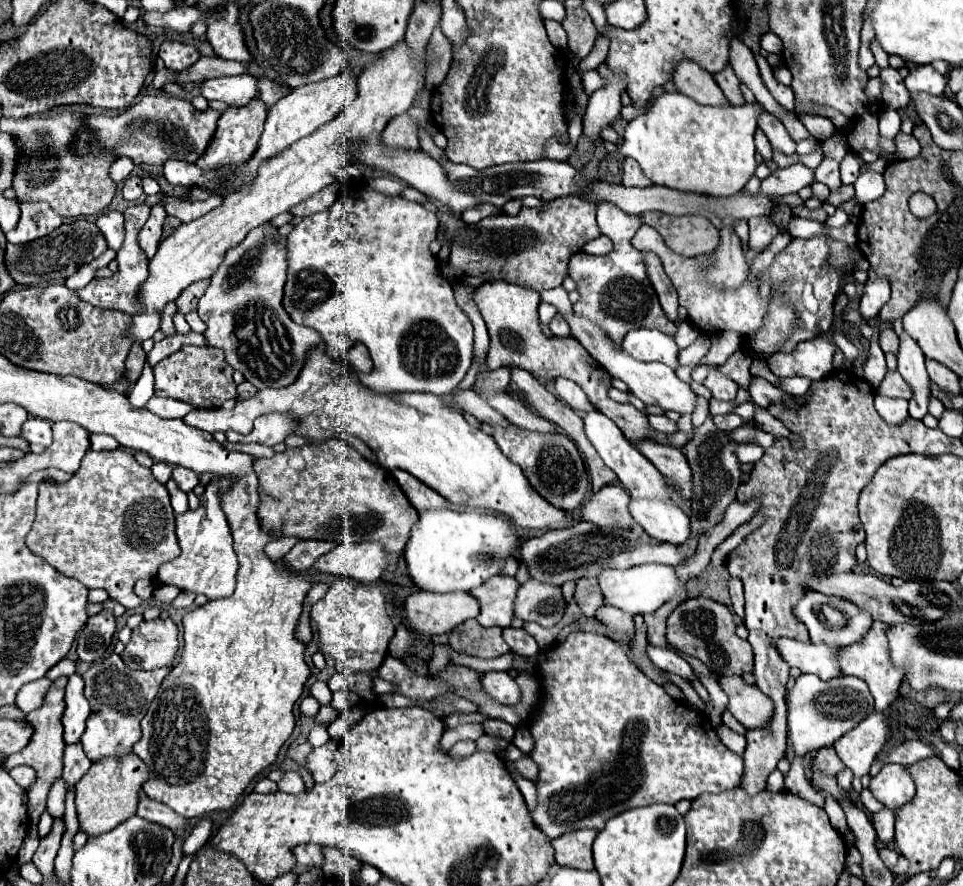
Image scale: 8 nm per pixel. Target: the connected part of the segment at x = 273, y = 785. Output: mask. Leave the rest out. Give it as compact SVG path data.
M262 778L256 781L254 792L262 794L270 794L278 791L277 783L269 780L269 778Z

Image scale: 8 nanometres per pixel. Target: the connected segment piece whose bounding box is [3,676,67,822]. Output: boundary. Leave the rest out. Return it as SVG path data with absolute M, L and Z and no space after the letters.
M57 678L47 696L45 696L45 702L43 706L39 706L35 712L29 712L27 714L27 720L33 724L35 732L27 744L27 748L23 748L21 752L17 754L11 754L7 758L7 762L3 764L5 770L13 768L13 766L19 766L19 764L27 764L31 766L35 772L37 772L37 778L35 782L29 786L27 794L29 794L29 800L27 800L27 812L29 812L29 820L31 822L39 822L41 814L45 812L47 808L47 794L51 790L51 786L55 784L55 780L61 776L61 770L63 770L63 750L65 750L65 742L63 742L63 724L61 724L61 716L63 716L63 710L65 710L65 684L67 684L67 678Z

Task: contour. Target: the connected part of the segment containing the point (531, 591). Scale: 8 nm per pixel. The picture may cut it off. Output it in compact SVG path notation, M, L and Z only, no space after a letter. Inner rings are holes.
M529 578L517 590L515 618L521 618L523 622L537 622L551 628L563 618L565 608L567 604L559 586Z

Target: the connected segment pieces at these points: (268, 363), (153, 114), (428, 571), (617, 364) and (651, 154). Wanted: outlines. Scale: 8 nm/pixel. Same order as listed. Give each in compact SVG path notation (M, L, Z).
M269 222L261 224L259 228L253 228L243 242L237 246L229 248L221 266L217 272L211 276L211 284L207 292L199 298L197 312L199 318L205 322L207 330L203 332L207 344L223 348L225 350L225 360L239 370L247 382L251 382L255 388L283 388L289 386L297 380L309 350L317 348L321 344L321 336L307 326L295 324L283 304L283 284L285 284L285 274L287 274L287 262L285 262L285 252L287 252L287 240L277 234L277 228L273 228Z
M143 96L137 104L127 108L117 116L85 116L83 132L73 142L73 150L79 156L89 154L93 142L97 148L107 150L115 158L129 158L135 166L151 164L163 166L167 160L185 160L197 162L201 158L217 130L217 120L221 112L205 110L199 112L191 106L191 102L175 96Z
M425 510L411 528L411 538L405 546L407 574L411 582L425 592L467 592L491 576L499 574L505 558L519 548L511 522L493 512L475 510Z
M573 312L571 314L563 314L565 320L569 322L571 326L571 332L573 336L583 344L583 348L613 376L613 378L619 378L623 380L629 390L639 398L643 400L645 404L655 404L663 410L673 410L673 412L679 412L679 414L691 414L697 406L697 394L689 388L689 384L685 384L683 380L679 380L679 376L675 374L675 370L671 370L669 366L661 364L661 362L639 362L639 360L633 360L631 356L627 356L627 352L621 350L621 346L611 346L611 342L603 336L603 332L599 332L599 328L595 328L595 324L591 324L589 320L583 320L581 316L575 316Z
M665 92L665 94L661 94L661 96L659 96L659 98L655 98L655 102L653 102L653 104L651 104L651 108L647 108L647 110L645 110L645 114L643 114L643 116L637 116L637 118L635 118L635 120L631 120L631 122L629 122L629 124L627 124L627 128L625 128L625 136L623 136L623 144L621 144L621 146L619 146L619 152L621 152L621 154L623 154L623 156L629 156L629 158L633 158L633 160L637 160L637 164L639 164L639 166L641 166L641 170L643 170L643 174L645 174L645 176L647 176L647 178L649 178L649 180L651 180L651 182L653 182L653 184L661 184L661 186L667 186L667 188L673 188L673 190L679 190L679 192L693 192L693 194L705 194L705 196L713 196L713 198L727 198L727 196L735 196L735 194L739 194L739 192L741 192L741 190L743 190L743 188L745 188L745 184L747 184L747 182L749 182L749 178L751 178L751 176L753 176L753 172L755 172L755 166L757 166L757 162L755 162L755 142L753 142L753 134L755 134L755 131L756 131L756 130L757 130L757 116L759 116L759 112L761 112L761 108L759 108L759 106L755 106L755 108L753 108L753 104L759 104L759 103L758 103L758 102L755 102L755 103L751 103L751 104L743 104L743 106L701 106L701 104L697 104L697 102L695 102L695 100L691 100L691 98L689 98L689 96L685 96L685 94L681 94L681 92L673 92L673 94L671 94L671 92Z

